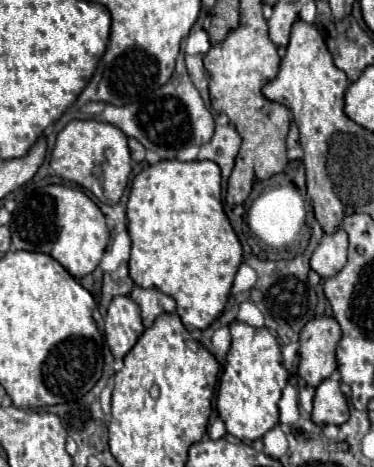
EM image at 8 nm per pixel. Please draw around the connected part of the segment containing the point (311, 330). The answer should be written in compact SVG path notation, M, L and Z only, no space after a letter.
M334 317L312 319L300 331L300 363L298 375L310 387L318 387L336 371L336 347L340 341L340 325Z

